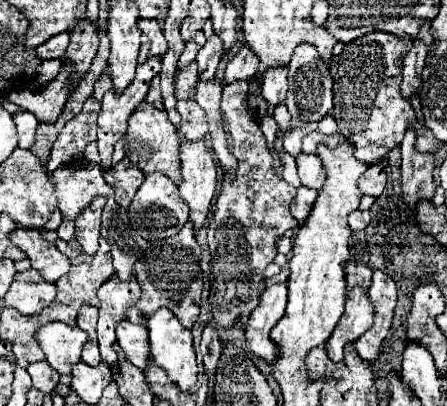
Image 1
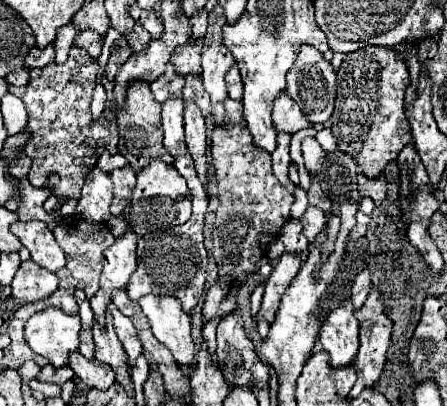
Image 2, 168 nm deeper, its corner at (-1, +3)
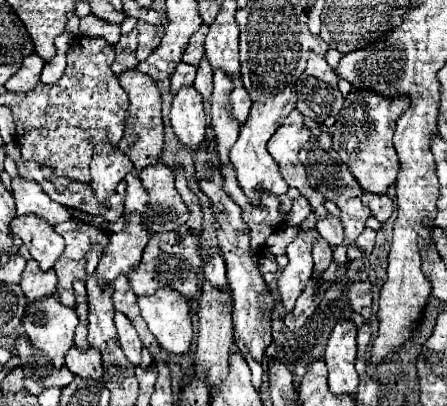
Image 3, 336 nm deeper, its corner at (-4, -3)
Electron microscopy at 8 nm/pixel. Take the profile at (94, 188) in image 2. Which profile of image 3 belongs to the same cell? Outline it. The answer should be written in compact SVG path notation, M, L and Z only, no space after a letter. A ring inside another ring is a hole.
M108 142L98 144L90 162L90 186L98 202L106 202L130 170L132 162L128 160L128 156L124 156L120 150L112 150Z

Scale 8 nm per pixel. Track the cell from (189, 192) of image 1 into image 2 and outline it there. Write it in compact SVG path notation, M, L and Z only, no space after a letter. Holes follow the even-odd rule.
M185 102L183 108L183 126L185 126L185 142L187 152L195 162L195 170L203 184L207 184L207 126L201 110L193 102Z

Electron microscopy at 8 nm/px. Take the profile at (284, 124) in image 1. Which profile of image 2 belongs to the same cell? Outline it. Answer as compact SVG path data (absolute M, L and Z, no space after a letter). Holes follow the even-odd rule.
M285 133L278 134L277 148L272 153L272 169L274 175L283 187L288 181L288 167L291 162L289 148L291 136Z

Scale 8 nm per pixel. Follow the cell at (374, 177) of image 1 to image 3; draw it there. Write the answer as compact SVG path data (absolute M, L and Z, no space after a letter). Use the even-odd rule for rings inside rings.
M364 192L362 194L362 202L370 208L372 216L378 220L378 222L386 222L394 210L394 204L390 200L388 194L370 194L370 192Z

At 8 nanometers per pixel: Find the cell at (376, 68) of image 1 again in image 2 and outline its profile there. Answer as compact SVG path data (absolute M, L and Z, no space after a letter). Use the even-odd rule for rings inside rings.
M367 46L365 50L347 54L337 72L337 100L331 114L331 132L337 138L337 148L353 156L367 178L377 178L383 168L399 156L403 146L411 142L403 106L407 86L409 72L405 62L397 58L395 50L381 46Z

